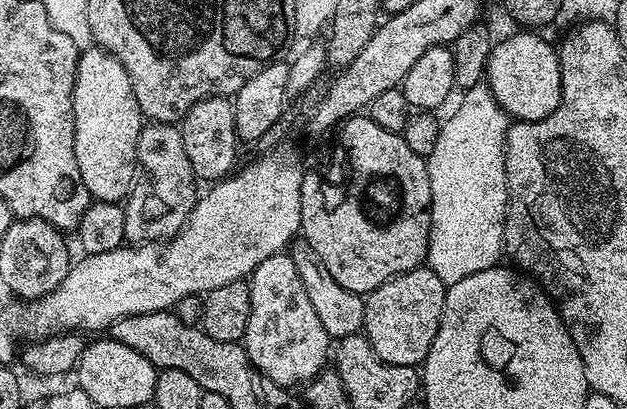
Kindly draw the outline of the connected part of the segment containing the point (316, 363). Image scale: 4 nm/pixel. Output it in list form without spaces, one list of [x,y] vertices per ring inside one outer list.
[[[282,253],[280,255],[272,255],[267,257],[267,261],[263,261],[255,268],[252,275],[247,280],[249,284],[249,292],[251,293],[251,317],[247,321],[247,329],[245,330],[245,337],[243,340],[243,346],[247,357],[250,361],[259,368],[267,378],[271,381],[275,381],[280,387],[286,389],[296,388],[296,383],[300,385],[308,384],[310,381],[317,378],[322,371],[326,370],[328,361],[331,359],[331,340],[327,329],[323,329],[323,321],[319,321],[319,313],[315,313],[315,305],[311,305],[311,297],[307,297],[307,289],[303,285],[303,281],[299,277],[299,269],[295,269],[295,261],[293,260],[292,254]]]

